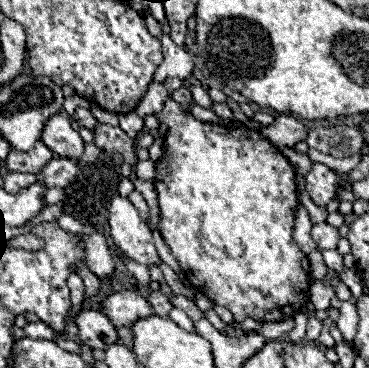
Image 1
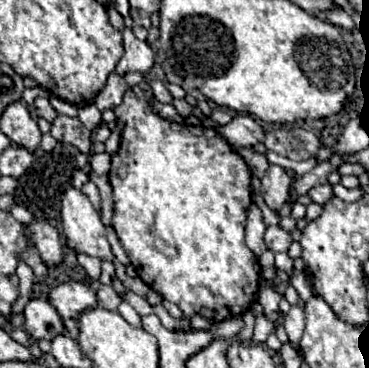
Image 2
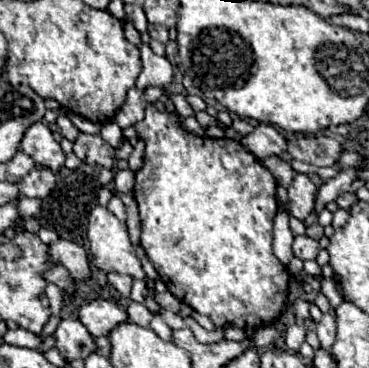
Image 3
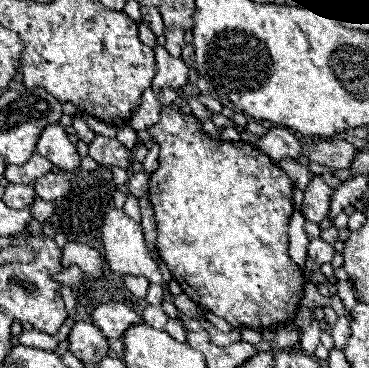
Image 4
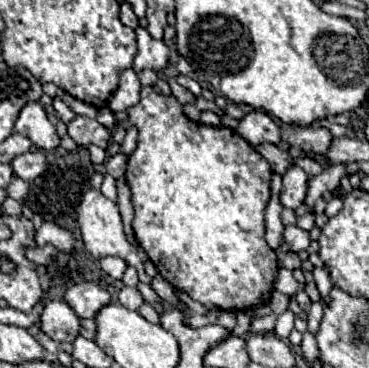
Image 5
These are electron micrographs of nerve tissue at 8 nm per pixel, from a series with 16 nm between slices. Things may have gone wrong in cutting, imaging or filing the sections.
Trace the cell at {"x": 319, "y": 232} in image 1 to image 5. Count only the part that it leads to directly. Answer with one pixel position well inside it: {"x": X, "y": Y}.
{"x": 299, "y": 240}

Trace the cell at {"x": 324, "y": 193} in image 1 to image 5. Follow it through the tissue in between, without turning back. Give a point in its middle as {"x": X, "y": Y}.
{"x": 295, "y": 181}

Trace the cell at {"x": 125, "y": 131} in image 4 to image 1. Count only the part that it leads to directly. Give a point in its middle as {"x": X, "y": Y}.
{"x": 132, "y": 123}

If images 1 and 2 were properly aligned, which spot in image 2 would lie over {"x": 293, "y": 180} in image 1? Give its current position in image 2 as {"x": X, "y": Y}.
{"x": 249, "y": 181}

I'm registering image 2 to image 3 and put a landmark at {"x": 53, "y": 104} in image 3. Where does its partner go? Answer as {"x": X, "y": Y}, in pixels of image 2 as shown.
{"x": 32, "y": 84}

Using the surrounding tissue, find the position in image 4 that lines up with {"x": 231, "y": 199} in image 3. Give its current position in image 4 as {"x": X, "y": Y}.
{"x": 247, "y": 201}

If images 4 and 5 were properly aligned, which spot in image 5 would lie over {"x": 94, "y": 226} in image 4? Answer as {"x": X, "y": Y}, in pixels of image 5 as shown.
{"x": 71, "y": 206}

